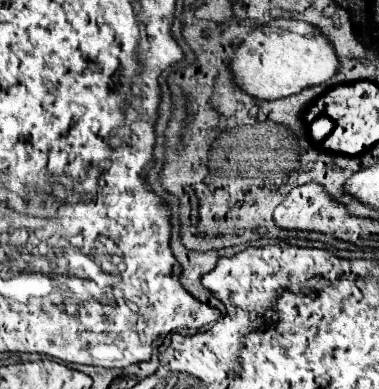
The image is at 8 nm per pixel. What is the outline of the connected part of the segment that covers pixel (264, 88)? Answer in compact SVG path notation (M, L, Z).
M280 18L250 32L244 42L232 50L230 66L236 82L248 94L260 100L276 100L330 80L340 70L340 60L332 50L332 42L314 24Z

